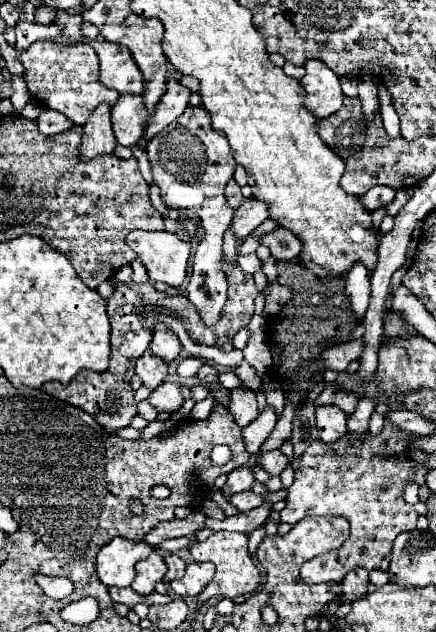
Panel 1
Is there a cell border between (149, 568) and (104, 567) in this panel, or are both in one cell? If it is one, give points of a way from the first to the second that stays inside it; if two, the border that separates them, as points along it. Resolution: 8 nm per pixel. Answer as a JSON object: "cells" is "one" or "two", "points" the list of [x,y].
{"cells":"two","points":[[130,586],[136,578],[136,563],[147,559],[147,556],[154,552],[154,548]]}

